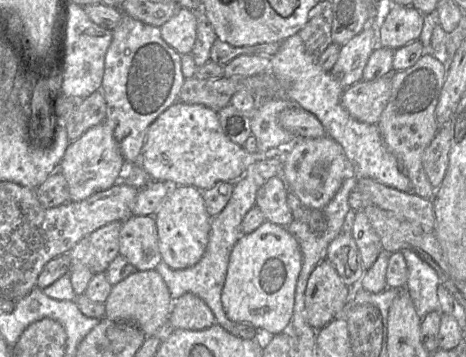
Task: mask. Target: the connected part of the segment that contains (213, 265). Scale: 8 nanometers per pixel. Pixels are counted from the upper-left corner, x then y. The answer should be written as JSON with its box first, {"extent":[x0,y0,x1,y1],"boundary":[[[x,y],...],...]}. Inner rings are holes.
{"extent":[156,173,258,334],"boundary":[[[247,173],[234,182],[233,192],[228,203],[218,215],[211,217],[208,244],[202,258],[195,265],[184,269],[172,269],[162,260],[156,267],[157,272],[165,281],[173,300],[178,299],[185,293],[197,295],[212,310],[216,323],[232,334],[234,334],[234,324],[236,322],[227,317],[222,305],[221,295],[231,251],[242,236],[241,222],[246,213],[253,206],[256,206],[258,188],[258,181],[252,175],[247,175]]]}

